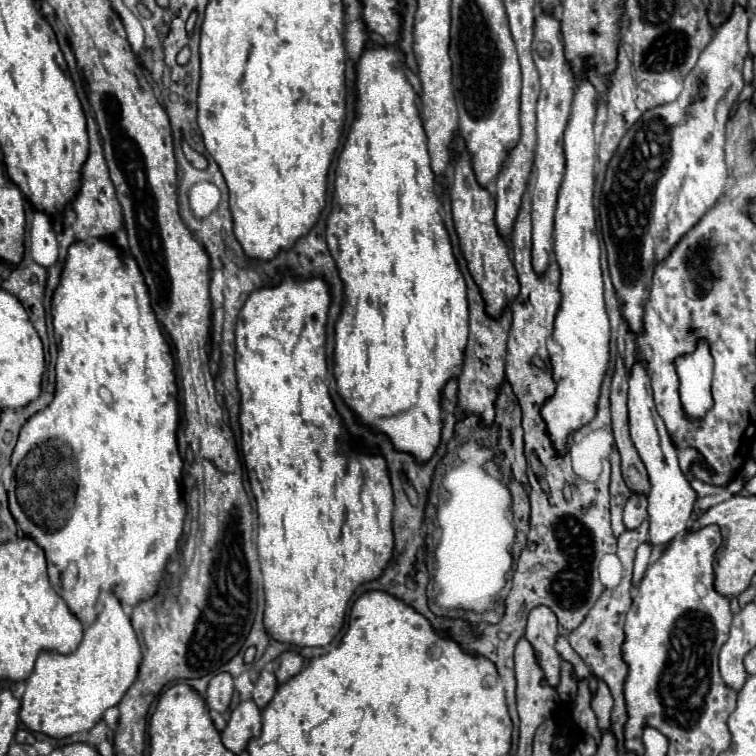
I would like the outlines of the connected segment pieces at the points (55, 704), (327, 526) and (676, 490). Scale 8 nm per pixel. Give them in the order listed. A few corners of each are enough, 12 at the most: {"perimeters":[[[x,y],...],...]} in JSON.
{"perimeters":[[[114,592],[70,654],[40,652],[20,720],[90,730],[138,674]],[[330,284],[235,329],[264,626],[326,646],[393,558],[384,456],[326,436]],[[644,364],[628,390],[632,442],[648,468],[650,542],[688,528],[696,492],[680,472]]]}

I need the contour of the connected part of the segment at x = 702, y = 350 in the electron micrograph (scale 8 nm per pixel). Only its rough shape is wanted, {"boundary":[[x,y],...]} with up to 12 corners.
{"boundary":[[708,344],[676,360],[688,418],[712,406]]}

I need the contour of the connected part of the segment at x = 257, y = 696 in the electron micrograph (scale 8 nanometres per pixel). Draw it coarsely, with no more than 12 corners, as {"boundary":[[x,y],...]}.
{"boundary":[[262,670],[252,700],[264,708],[272,700],[278,680]]}

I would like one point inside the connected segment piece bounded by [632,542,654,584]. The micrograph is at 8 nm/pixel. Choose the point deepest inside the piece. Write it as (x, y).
(644, 550)

